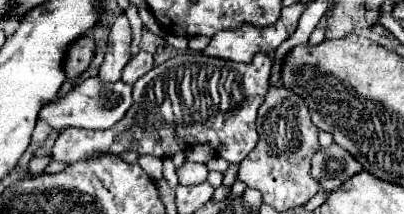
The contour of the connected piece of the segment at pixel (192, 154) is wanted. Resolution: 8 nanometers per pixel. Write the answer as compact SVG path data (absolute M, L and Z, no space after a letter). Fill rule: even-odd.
M197 145L197 147L191 147L191 149L187 151L187 161L207 163L213 155L215 155L215 151L213 151L213 149L209 149L207 145Z

